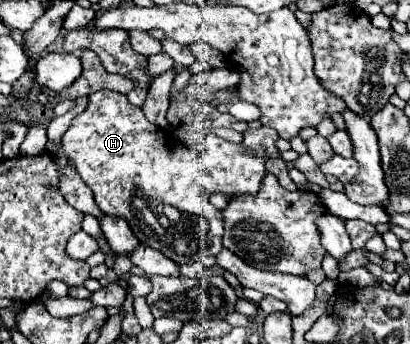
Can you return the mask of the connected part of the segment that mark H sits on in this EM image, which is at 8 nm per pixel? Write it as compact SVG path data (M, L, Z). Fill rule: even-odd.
M100 89L88 97L88 107L72 123L70 131L62 137L64 153L76 163L82 181L94 191L96 205L112 217L122 217L132 227L134 235L144 245L152 245L176 263L196 263L204 257L214 257L222 249L224 217L210 203L212 193L224 193L228 197L256 195L266 175L266 161L280 159L282 151L276 147L278 131L262 125L260 129L246 129L240 143L226 141L218 135L208 135L200 145L184 145L170 137L164 129L152 125L140 107L132 105L126 95L110 89ZM176 237L188 241L184 251L174 245Z

